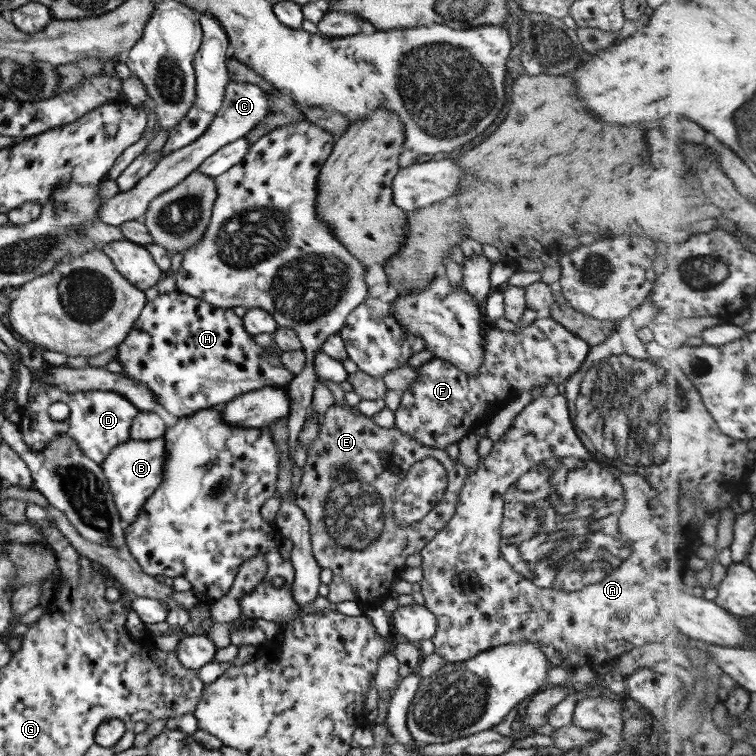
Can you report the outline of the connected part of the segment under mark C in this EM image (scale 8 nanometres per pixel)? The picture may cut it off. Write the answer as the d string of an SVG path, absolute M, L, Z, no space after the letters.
M230 81L225 88L222 106L210 123L208 130L192 144L187 144L184 148L160 158L155 167L143 179L140 179L134 188L126 192L119 191L110 199L104 199L97 210L97 218L104 224L116 227L129 220L141 220L153 198L174 188L179 182L190 176L219 148L246 136L271 111L271 104L270 95L260 89L258 85Z

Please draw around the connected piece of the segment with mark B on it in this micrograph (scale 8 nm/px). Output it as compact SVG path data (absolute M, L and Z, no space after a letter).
M165 439L132 440L112 448L108 456L99 464L107 478L116 508L124 525L130 525L138 516L138 511L146 499L153 495L154 489L163 481L165 463Z

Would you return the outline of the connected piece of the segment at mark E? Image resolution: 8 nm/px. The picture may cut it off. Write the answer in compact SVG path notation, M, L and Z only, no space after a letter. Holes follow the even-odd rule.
M334 404L322 415L323 421L319 426L318 436L311 442L307 450L306 464L301 468L301 481L294 493L295 503L304 511L310 524L311 549L318 566L332 570L328 600L336 604L355 600L364 610L374 604L381 605L382 601L390 596L394 584L400 579L405 568L406 557L420 552L434 535L448 525L448 521L456 512L459 494L467 479L468 471L459 460L450 459L446 449L424 446L396 426L382 428L372 417L363 415L357 407ZM426 458L434 458L440 462L441 468L447 475L447 487L443 497L421 521L414 522L408 528L398 528L393 510L389 508L393 504L394 491L410 467ZM354 472L366 474L368 484L356 480Z

